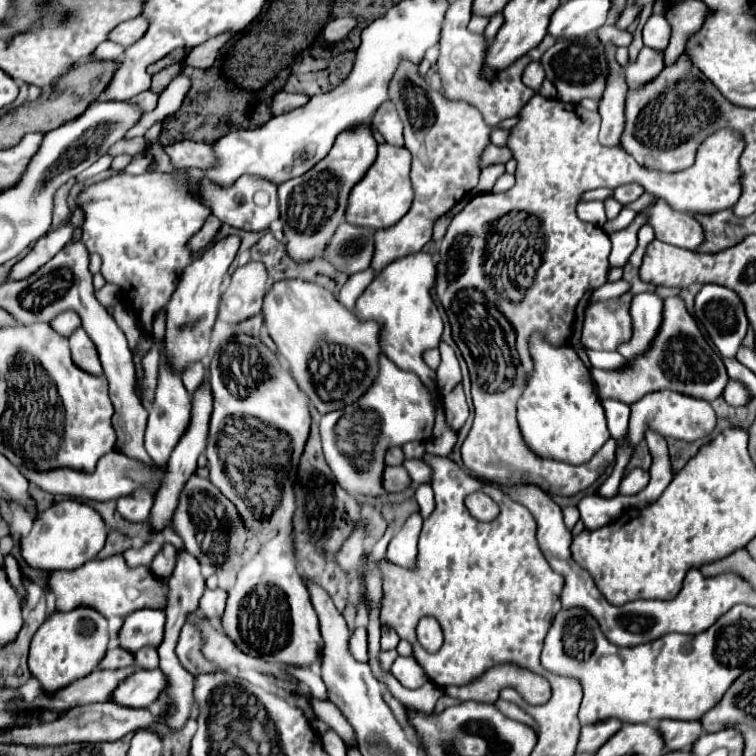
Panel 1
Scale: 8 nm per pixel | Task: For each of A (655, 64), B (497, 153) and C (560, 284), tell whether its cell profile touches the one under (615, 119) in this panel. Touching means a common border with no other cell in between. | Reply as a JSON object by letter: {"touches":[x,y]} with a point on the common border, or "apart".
{"A":{"touches":[625,81]},"B":"apart","C":{"touches":[599,134]}}

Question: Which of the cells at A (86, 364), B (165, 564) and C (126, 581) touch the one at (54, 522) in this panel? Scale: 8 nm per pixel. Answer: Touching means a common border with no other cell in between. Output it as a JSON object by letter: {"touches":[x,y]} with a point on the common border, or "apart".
{"A":"apart","B":"apart","C":{"touches":[73,568]}}

